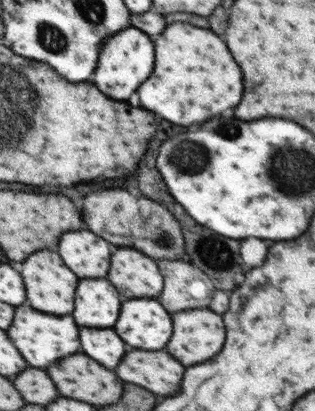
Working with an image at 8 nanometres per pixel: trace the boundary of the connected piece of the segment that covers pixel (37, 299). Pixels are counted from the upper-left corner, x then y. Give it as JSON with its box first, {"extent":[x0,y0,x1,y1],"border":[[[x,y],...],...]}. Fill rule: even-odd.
{"extent":[22,250,78,316],"border":[[[50,250],[34,252],[34,256],[30,256],[30,260],[24,262],[22,276],[26,276],[26,288],[30,288],[30,302],[40,312],[54,312],[56,316],[64,316],[74,310],[74,294],[78,278],[56,252]]]}

